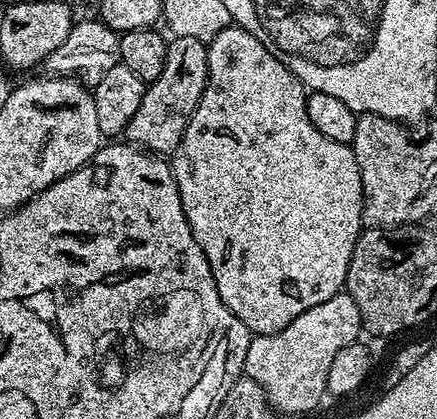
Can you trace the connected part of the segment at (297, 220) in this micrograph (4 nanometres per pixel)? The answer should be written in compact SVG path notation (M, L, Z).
M231 25L224 28L216 37L209 40L208 53L208 81L188 125L184 129L184 137L180 145L172 152L169 160L170 168L174 171L174 180L180 193L180 205L184 205L184 217L192 229L192 237L196 237L196 245L204 253L208 265L212 269L212 277L224 305L231 311L239 324L250 330L254 335L275 335L280 333L300 313L308 313L316 305L328 301L328 297L339 294L345 288L346 274L354 246L359 235L364 230L362 222L362 182L360 181L360 165L356 165L353 146L349 143L337 143L332 137L324 137L320 129L312 125L306 108L307 88L302 86L298 78L286 68L283 63L252 33L243 27Z

